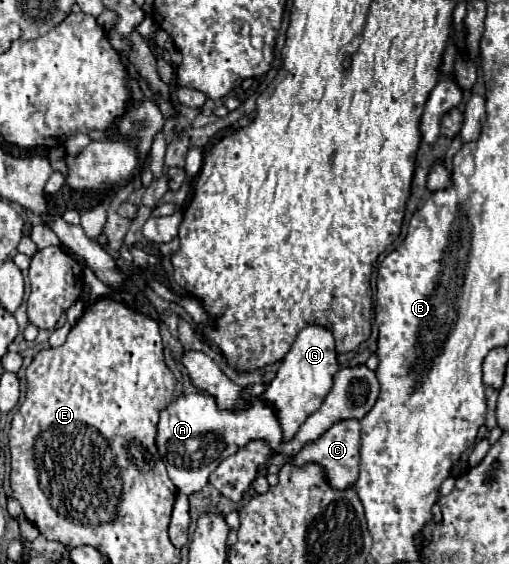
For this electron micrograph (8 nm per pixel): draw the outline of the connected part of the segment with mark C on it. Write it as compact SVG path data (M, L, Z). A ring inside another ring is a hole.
M343 419L333 423L319 439L307 443L299 453L295 453L289 463L291 465L305 465L305 463L317 463L325 469L325 479L335 489L349 489L355 485L359 477L359 419Z

